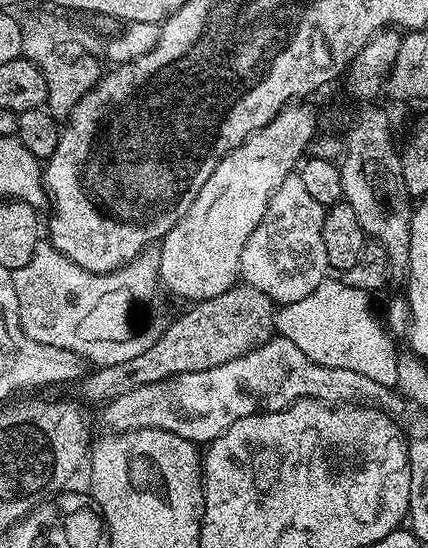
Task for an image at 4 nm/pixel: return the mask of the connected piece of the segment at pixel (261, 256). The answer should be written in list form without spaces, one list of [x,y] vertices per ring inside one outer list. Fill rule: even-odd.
[[[296,175],[276,187],[256,231],[248,235],[240,255],[238,272],[245,284],[268,295],[275,306],[296,303],[304,295],[312,295],[328,277],[328,255],[324,251],[324,215],[326,209],[312,199]]]

